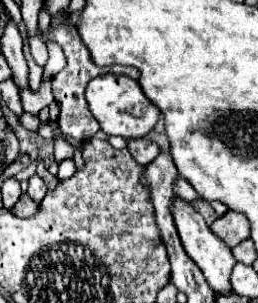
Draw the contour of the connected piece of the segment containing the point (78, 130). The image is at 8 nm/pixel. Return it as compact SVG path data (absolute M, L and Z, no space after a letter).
M64 16L64 20L62 20L58 26L50 26L46 32L38 30L38 36L42 38L42 42L48 42L48 40L50 40L50 42L56 42L58 46L62 46L62 50L64 50L64 54L66 54L66 58L68 58L66 68L60 70L60 72L52 78L52 94L54 94L54 100L60 104L58 126L60 126L62 134L72 136L72 138L76 138L76 140L80 140L80 142L86 142L86 140L90 140L90 138L100 130L98 122L96 122L96 118L92 116L92 112L88 110L88 104L86 104L86 98L84 98L86 84L88 84L92 78L102 76L102 74L126 74L126 76L138 80L138 78L140 78L140 72L138 72L136 68L132 68L132 66L122 66L122 68L100 68L100 66L96 66L96 64L92 62L90 54L88 54L88 48L84 46L82 38L78 36L76 26L70 24L68 16Z

